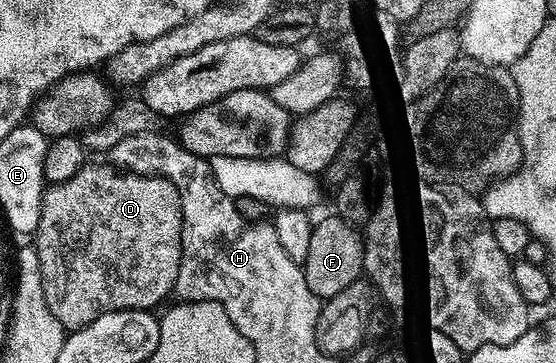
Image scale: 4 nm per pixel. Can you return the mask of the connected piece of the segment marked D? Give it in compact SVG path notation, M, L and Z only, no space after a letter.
M86 164L71 180L63 184L52 184L42 196L42 214L39 216L38 228L35 233L35 249L39 256L39 268L42 270L43 292L47 308L59 320L66 331L82 330L87 324L99 320L107 312L116 310L152 311L168 294L174 293L179 276L179 260L181 259L181 205L177 190L165 178L148 178L141 174L131 174L113 169L105 164L93 166Z

